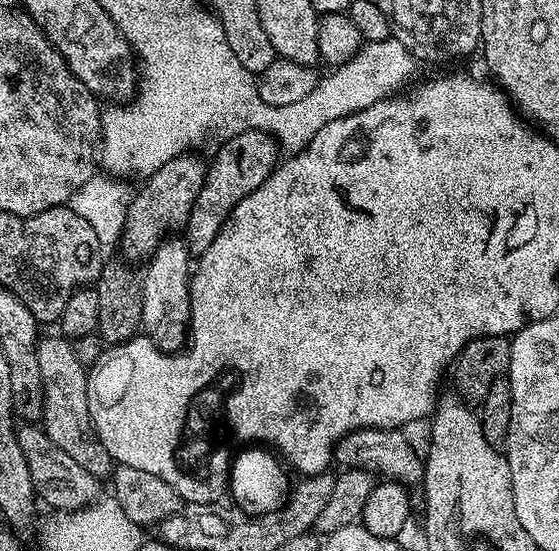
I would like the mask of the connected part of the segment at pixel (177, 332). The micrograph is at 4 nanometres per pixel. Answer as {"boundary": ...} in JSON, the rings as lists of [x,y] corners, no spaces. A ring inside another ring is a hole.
{"boundary":[[[165,237],[156,247],[148,266],[142,270],[142,320],[143,329],[152,343],[165,354],[175,354],[185,349],[189,341],[192,321],[192,292],[190,289],[190,251],[183,237]]]}

